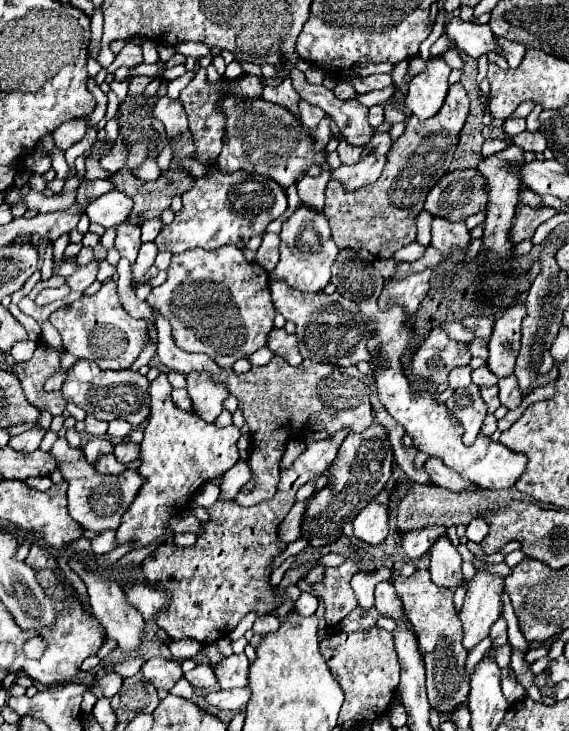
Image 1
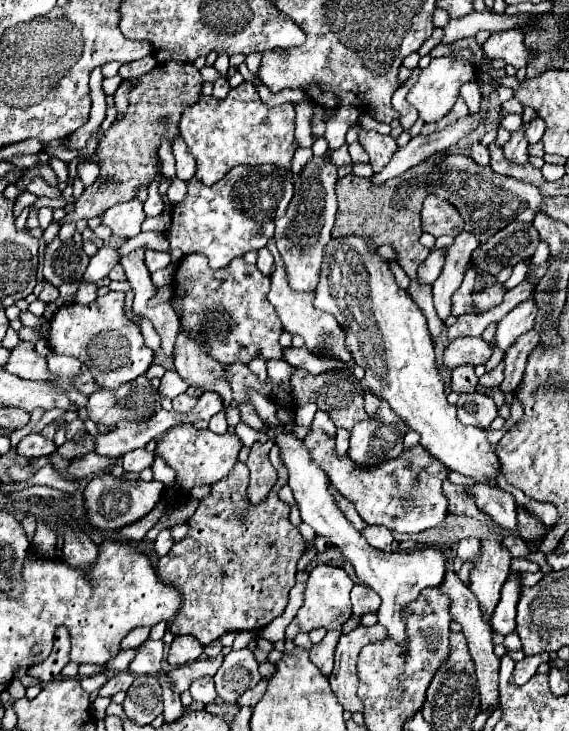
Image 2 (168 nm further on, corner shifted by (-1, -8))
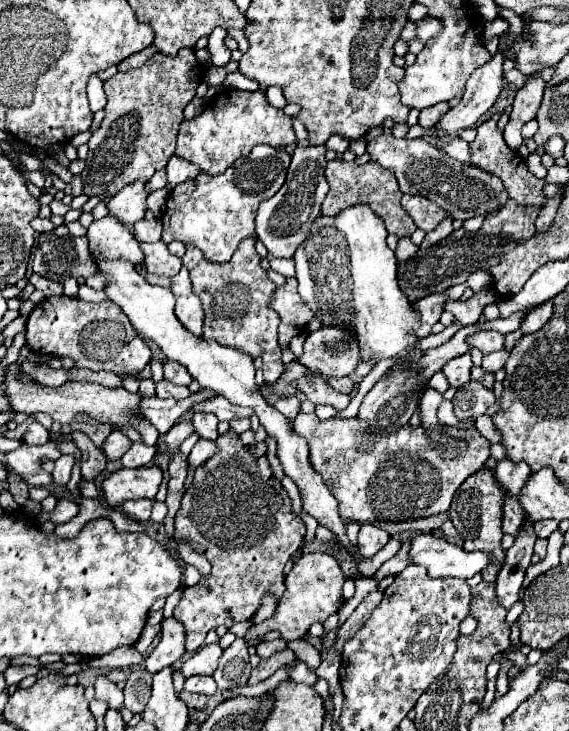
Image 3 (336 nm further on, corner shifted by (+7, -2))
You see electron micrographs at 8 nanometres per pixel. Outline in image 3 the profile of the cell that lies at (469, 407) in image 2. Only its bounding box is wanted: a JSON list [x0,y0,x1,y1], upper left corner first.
[452,380,496,420]

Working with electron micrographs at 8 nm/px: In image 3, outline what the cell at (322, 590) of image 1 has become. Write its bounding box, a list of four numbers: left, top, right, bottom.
[244,552,344,642]

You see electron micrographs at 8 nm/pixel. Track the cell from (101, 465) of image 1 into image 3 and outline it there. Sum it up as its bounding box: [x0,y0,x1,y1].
[158,412,196,454]

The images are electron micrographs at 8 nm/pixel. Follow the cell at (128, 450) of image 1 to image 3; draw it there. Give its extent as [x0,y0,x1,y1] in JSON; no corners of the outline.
[120,442,156,468]

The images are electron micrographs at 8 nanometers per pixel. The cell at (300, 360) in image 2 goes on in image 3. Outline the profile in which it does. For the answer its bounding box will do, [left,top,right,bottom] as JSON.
[300,326,360,378]

